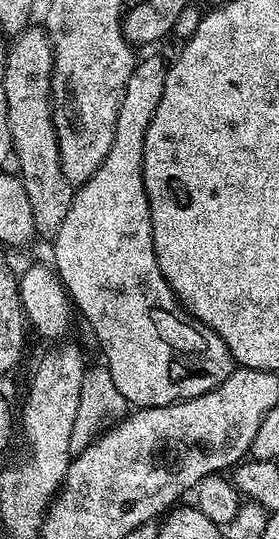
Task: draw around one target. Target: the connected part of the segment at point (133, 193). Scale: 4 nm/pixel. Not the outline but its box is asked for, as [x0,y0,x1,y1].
[51,55,234,409]

